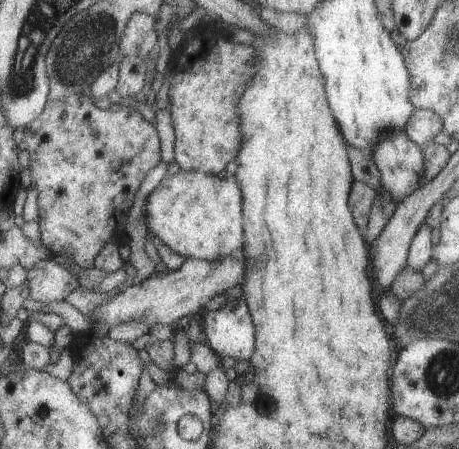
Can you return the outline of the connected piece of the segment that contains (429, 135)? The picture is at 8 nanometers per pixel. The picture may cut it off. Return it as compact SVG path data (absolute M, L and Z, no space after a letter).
M416 109L403 132L411 142L422 148L443 130L443 121L438 114L428 110Z

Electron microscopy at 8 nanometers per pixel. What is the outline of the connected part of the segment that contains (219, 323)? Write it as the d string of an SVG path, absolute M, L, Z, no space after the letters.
M228 298L225 306L203 314L201 328L205 344L221 359L230 357L236 361L250 361L255 352L255 327L243 298Z

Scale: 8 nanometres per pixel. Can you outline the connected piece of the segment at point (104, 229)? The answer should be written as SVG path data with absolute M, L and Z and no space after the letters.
M89 94L71 95L67 98L49 101L42 114L33 122L30 122L24 128L24 139L21 147L28 151L30 155L30 176L32 177L32 186L38 194L37 204L39 207L38 215L39 230L41 233L41 242L50 250L52 256L68 256L80 269L92 269L94 261L101 249L111 241L115 241L118 246L122 245L122 240L127 239L125 234L126 224L129 220L129 211L133 206L133 201L140 185L145 180L150 170L153 170L161 162L161 140L157 134L157 129L153 124L148 123L141 116L139 111L131 107L122 107L118 112L109 110L100 110Z

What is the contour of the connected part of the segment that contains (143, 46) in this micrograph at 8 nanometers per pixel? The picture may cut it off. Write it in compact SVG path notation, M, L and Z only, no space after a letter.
M136 12L126 24L119 45L120 57L145 56L156 47L158 32L156 18L147 13Z

